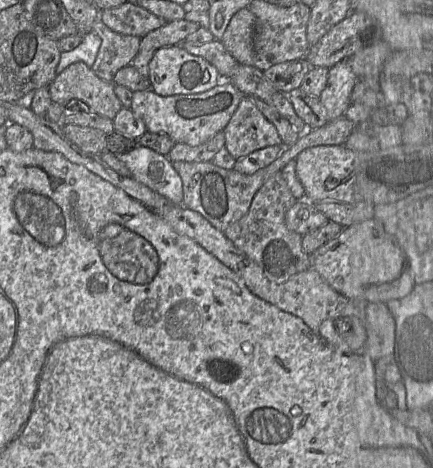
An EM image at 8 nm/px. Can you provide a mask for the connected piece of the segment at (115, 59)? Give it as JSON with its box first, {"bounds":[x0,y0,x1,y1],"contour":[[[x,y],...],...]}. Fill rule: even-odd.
{"bounds":[91,17,141,82],"contour":[[[99,17],[92,31],[100,37],[101,45],[91,69],[100,79],[112,82],[117,71],[130,65],[139,53],[141,37],[116,33]]]}

